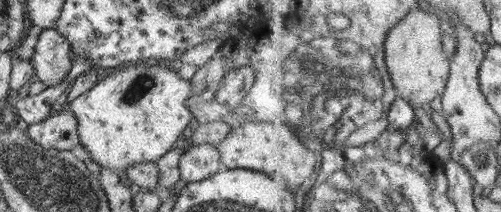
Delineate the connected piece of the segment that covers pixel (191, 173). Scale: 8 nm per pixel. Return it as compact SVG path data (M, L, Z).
M202 144L191 146L179 158L178 172L186 183L201 181L211 177L221 167L215 146Z

